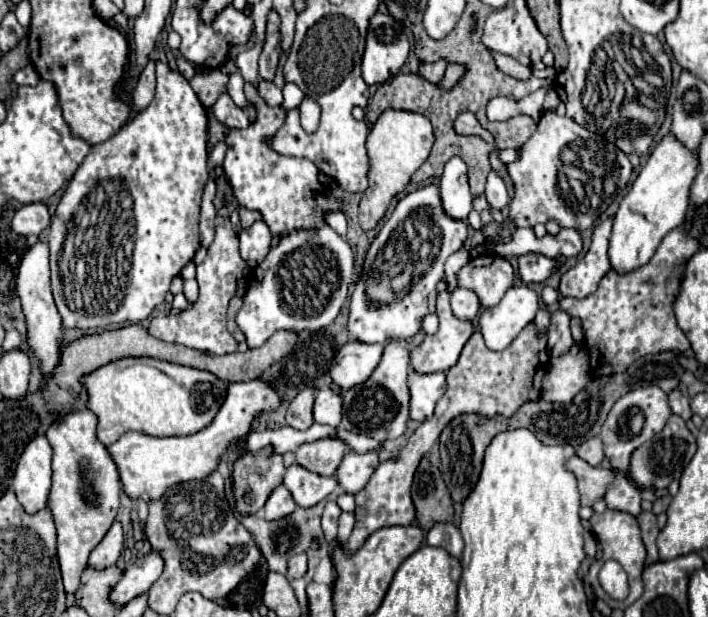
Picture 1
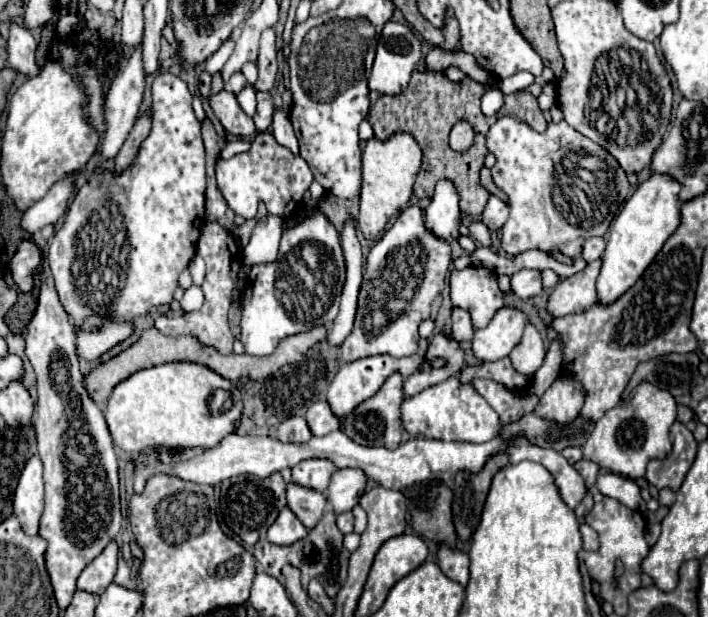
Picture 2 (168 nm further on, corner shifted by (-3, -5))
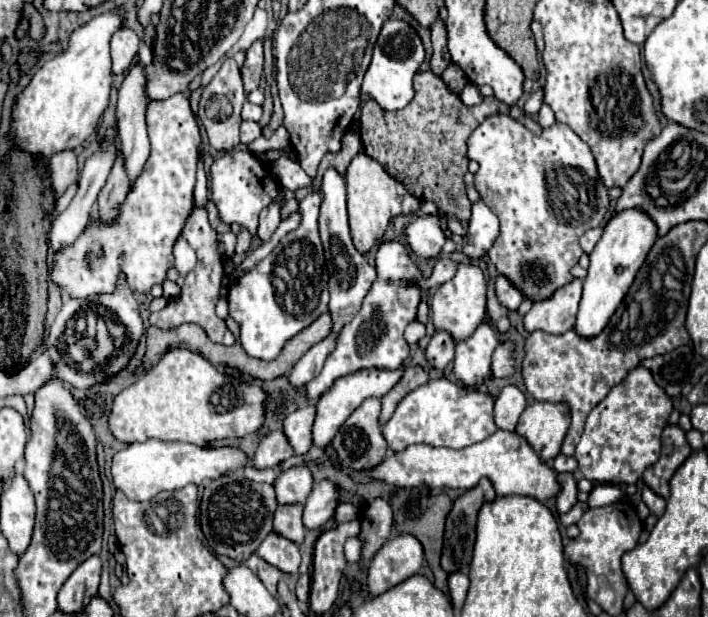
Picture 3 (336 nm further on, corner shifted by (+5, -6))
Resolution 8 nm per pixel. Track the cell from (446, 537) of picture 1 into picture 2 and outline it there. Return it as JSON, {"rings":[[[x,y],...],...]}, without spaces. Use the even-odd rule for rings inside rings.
{"rings":[[[445,542],[439,544],[439,552],[437,552],[437,560],[439,566],[443,570],[445,576],[449,576],[451,580],[459,582],[459,584],[467,584],[469,578],[469,556],[463,550],[457,548],[449,548]]]}

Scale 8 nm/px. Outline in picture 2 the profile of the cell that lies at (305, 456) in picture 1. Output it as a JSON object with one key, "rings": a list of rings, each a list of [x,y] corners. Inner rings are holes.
{"rings":[[[309,458],[293,468],[293,482],[325,492],[335,470],[335,464],[327,458]]]}

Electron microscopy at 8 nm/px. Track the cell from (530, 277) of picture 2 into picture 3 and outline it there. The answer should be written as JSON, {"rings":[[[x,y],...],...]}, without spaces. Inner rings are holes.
{"rings":[[[499,275],[495,281],[495,295],[507,311],[515,311],[523,301],[523,295],[519,295],[519,291],[515,291],[515,287],[511,287],[511,283],[503,279],[503,275]]]}

